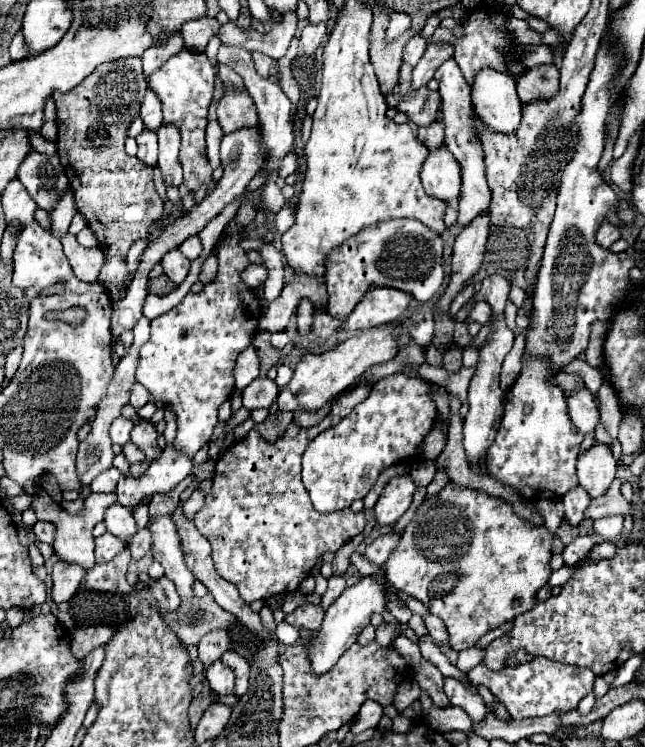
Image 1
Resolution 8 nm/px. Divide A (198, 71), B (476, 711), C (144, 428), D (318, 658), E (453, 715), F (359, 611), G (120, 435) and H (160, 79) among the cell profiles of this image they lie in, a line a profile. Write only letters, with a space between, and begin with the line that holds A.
A H
B
C
D F
E
G

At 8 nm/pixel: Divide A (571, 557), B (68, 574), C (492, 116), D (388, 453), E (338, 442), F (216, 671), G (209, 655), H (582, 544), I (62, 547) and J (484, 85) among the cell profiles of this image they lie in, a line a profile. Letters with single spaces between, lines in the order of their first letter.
A H
B
C J
D E
F
G
I

